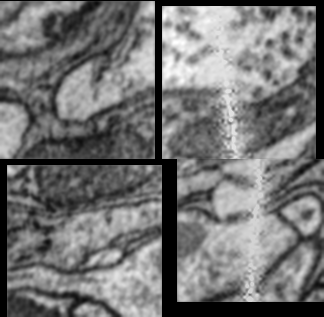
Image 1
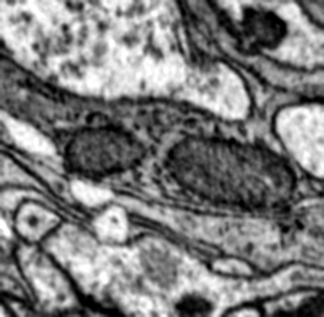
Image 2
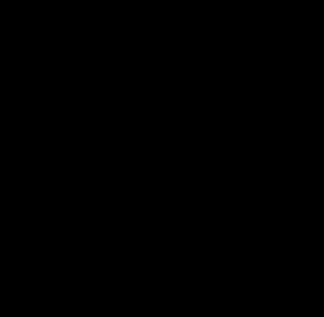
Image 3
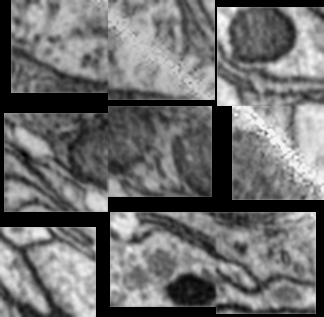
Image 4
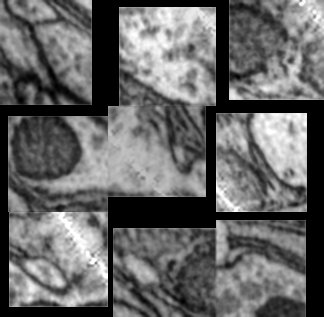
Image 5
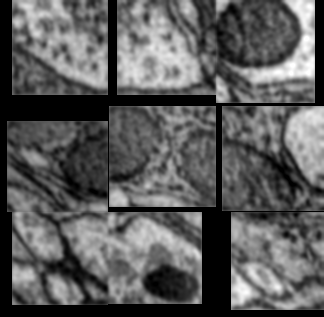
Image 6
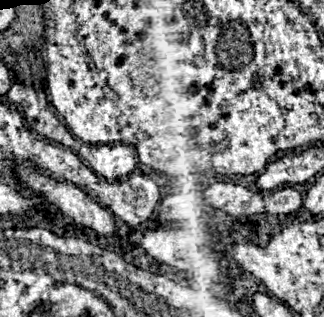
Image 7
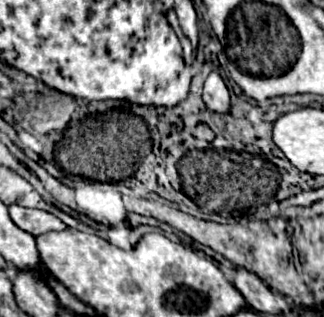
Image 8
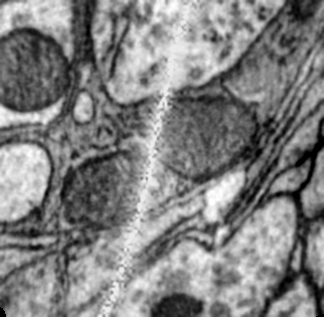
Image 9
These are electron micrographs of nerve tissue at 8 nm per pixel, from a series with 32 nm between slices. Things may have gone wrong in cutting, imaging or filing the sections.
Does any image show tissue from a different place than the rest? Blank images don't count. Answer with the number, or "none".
7

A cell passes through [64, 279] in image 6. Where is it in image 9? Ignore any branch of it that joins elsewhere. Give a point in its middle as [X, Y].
[320, 257]

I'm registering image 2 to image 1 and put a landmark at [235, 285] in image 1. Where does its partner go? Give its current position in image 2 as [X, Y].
[116, 308]

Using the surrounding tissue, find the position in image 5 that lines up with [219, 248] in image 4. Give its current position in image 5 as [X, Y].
[21, 243]

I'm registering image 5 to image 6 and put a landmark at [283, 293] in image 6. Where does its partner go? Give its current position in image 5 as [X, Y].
[67, 291]

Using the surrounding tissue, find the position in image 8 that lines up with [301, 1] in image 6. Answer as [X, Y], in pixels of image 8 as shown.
[303, 14]

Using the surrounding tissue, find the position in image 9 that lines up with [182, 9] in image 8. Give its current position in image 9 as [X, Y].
[104, 22]

